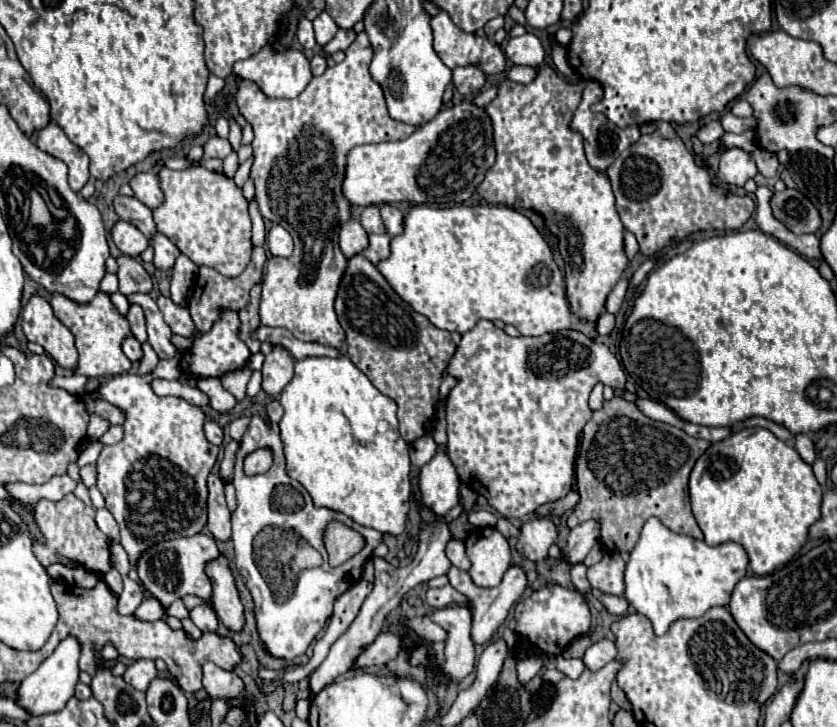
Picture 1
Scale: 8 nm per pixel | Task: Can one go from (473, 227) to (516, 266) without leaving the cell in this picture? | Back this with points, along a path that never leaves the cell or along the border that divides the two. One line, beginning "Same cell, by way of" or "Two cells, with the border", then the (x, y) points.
Same cell, by way of (489, 248)

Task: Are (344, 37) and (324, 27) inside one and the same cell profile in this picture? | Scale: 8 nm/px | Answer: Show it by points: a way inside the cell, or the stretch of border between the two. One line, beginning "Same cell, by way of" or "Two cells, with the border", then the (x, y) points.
Two cells, with the border (323, 46), (327, 45), (330, 41), (332, 41), (332, 39), (336, 36), (336, 33), (338, 33), (339, 28)

